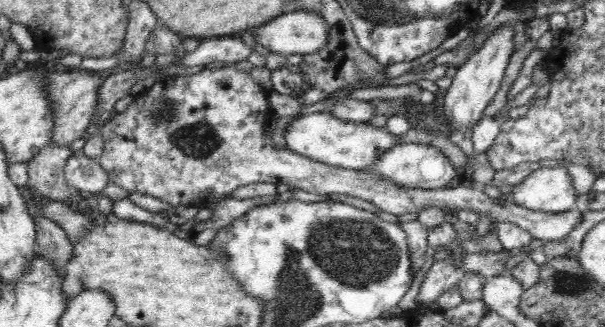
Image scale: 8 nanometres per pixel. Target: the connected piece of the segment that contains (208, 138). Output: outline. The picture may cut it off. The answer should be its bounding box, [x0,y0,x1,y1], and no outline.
[99,67,582,239]

